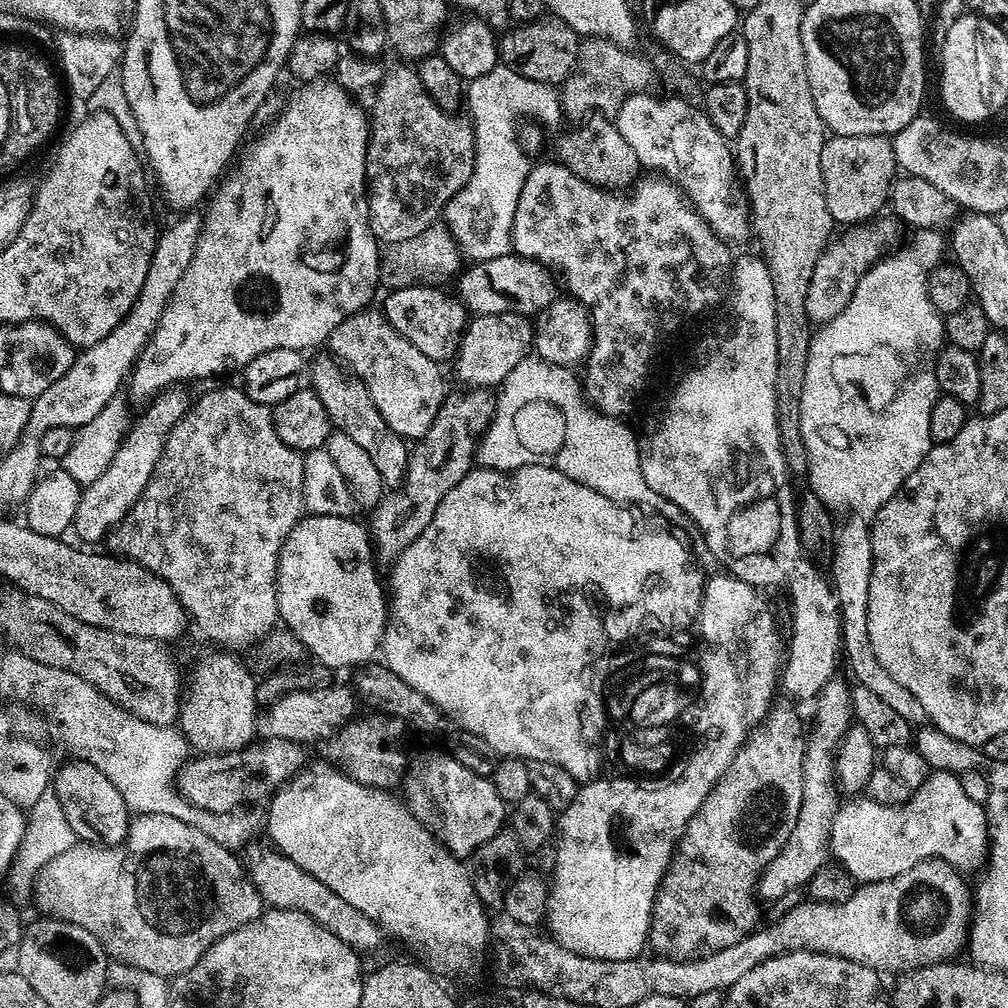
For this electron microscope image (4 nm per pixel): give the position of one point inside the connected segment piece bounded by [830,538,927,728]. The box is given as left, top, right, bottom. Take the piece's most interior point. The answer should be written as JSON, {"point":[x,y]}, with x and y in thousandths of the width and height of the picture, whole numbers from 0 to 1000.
{"point":[844,560]}

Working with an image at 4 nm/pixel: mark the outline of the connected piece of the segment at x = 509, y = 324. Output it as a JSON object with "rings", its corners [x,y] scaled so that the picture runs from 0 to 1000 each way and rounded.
{"rings":[[[498,310],[469,317],[459,328],[454,341],[454,352],[450,357],[452,369],[468,381],[466,383],[497,382],[505,371],[515,366],[518,358],[525,352],[530,341],[529,318],[514,310]]]}

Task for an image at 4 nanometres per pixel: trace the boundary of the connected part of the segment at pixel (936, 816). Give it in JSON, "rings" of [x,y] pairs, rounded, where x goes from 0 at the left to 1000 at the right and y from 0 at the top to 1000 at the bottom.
{"rings":[[[926,765],[915,776],[915,780],[904,787],[897,806],[888,806],[873,796],[839,799],[830,807],[824,825],[824,848],[833,852],[838,866],[853,877],[866,877],[879,870],[887,870],[903,859],[917,853],[937,853],[949,863],[957,863],[967,849],[972,849],[982,841],[982,818],[977,799],[966,796],[954,784],[952,770],[944,766]]]}

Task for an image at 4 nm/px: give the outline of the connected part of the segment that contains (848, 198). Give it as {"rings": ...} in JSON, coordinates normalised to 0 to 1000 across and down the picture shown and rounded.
{"rings":[[[831,135],[818,138],[815,149],[815,173],[817,174],[817,191],[819,204],[830,223],[853,224],[864,219],[873,205],[883,198],[885,184],[891,175],[886,140],[881,135]]]}

